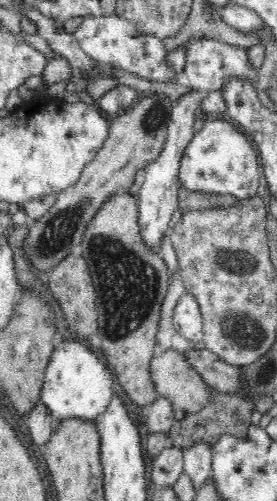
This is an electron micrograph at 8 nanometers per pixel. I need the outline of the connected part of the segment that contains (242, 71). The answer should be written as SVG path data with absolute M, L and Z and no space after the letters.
M191 35L184 43L182 43L182 50L184 50L184 71L183 78L187 85L194 89L207 94L209 91L219 91L222 89L222 83L230 77L235 75L239 79L256 84L257 70L250 66L250 60L246 56L246 45L230 45L223 41L216 39L208 39Z

